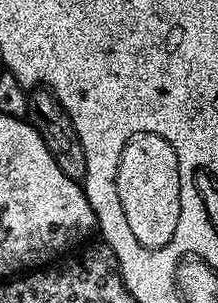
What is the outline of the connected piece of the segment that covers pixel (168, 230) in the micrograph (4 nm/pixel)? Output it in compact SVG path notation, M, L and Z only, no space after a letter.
M138 133L127 141L123 146L123 150L119 156L118 172L115 176L115 183L118 189L118 198L122 197L122 178L126 174L134 174L130 178L134 178L134 198L138 198L138 210L124 211L127 223L130 227L132 235L137 237L138 242L144 247L149 247L151 250L156 250L158 247L164 247L173 239L174 231L178 226L176 220L136 220L136 212L138 216L142 214L142 202L146 202L148 198L170 198L172 194L176 194L174 190L178 185L178 158L174 152L173 145L157 133Z

